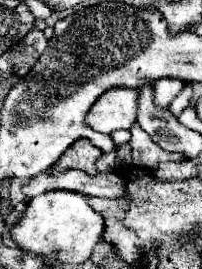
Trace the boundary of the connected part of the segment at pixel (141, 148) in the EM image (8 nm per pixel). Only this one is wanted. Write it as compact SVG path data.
M138 123L130 129L132 133L132 139L130 139L130 145L132 145L132 155L134 155L134 165L136 167L156 167L160 161L168 161L170 153L164 153L158 145L152 143L152 139L138 127Z

